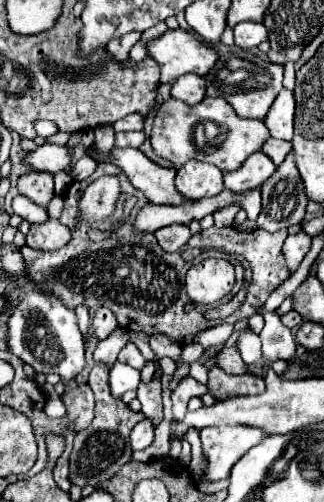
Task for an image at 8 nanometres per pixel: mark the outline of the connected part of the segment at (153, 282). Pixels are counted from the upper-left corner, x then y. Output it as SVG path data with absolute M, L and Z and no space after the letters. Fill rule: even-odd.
M126 179L122 183L122 195L136 195L138 205L132 211L132 221L122 227L122 235L102 243L94 243L88 239L88 233L82 231L82 225L76 227L72 241L68 247L46 253L36 251L32 247L22 247L22 259L26 265L26 273L30 281L42 293L52 293L60 299L68 309L76 309L78 305L86 307L110 307L118 317L120 327L128 331L142 331L146 335L164 333L170 339L186 345L196 339L196 335L204 329L220 325L218 321L210 321L204 317L204 309L196 307L186 291L184 291L184 259L180 253L166 253L158 243L154 233L136 233L132 223L136 213L148 205L148 199L130 185Z

